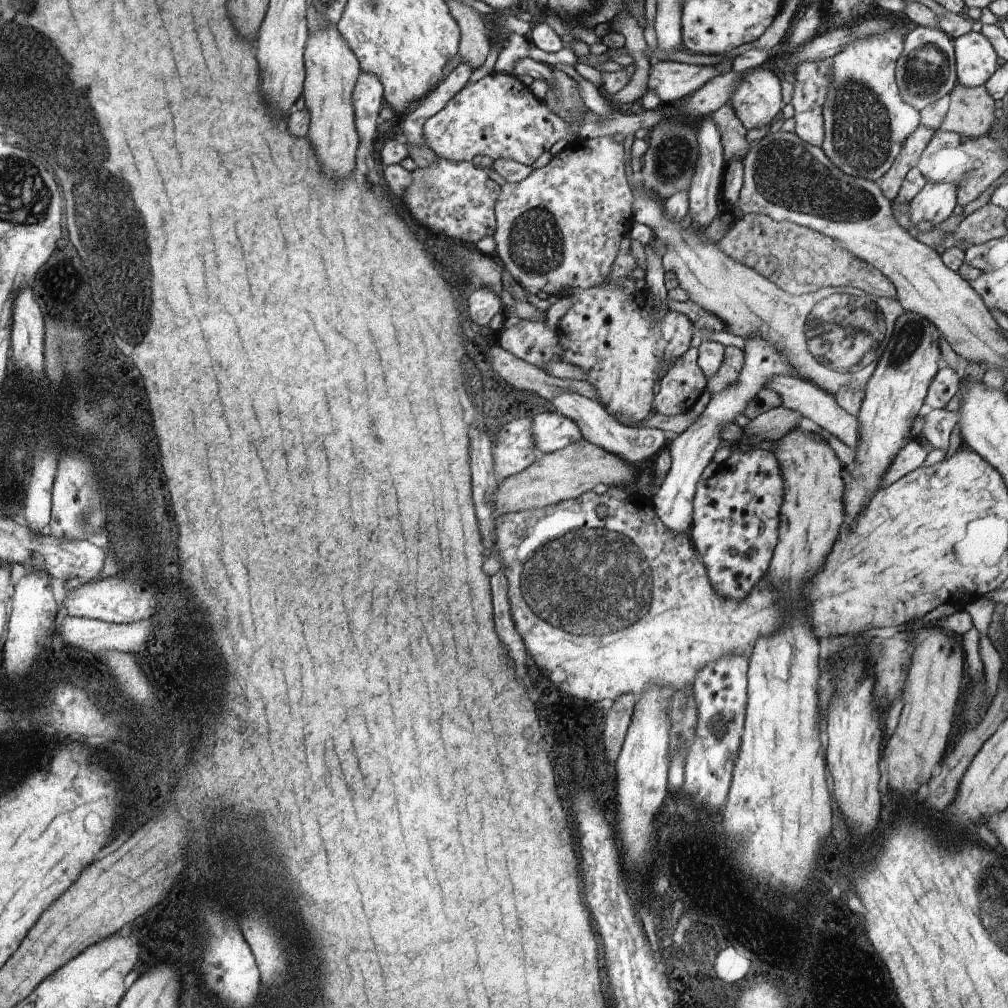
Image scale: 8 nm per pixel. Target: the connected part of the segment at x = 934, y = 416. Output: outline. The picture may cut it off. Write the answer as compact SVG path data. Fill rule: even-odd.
M934 409L921 419L921 436L938 450L947 450L954 426L960 420L960 412L948 412L946 409Z

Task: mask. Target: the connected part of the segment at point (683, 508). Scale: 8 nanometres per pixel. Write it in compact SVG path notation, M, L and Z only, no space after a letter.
M760 334L746 338L746 346L743 350L744 361L740 376L732 386L726 390L720 390L709 398L706 410L696 418L696 422L678 434L668 442L668 452L671 458L671 468L660 488L651 497L648 503L654 508L655 514L672 534L686 534L692 526L694 514L694 498L698 482L701 480L704 469L713 462L716 450L723 445L722 430L724 426L735 422L738 416L744 414L748 402L756 397L756 394L766 386L766 382L775 376L798 376L804 379L802 374L796 372L796 368L776 350L772 342L766 338L760 338Z

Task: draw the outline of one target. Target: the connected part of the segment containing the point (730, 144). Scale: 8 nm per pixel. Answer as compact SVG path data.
M732 104L723 105L711 116L712 120L716 122L718 130L720 130L726 165L730 160L742 161L749 150L749 143L746 140L747 131L742 122L736 117Z

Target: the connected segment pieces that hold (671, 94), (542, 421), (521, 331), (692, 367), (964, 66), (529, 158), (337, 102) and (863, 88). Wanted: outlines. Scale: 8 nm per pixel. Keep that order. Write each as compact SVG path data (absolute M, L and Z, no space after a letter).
M659 61L650 68L648 90L654 90L663 105L672 105L684 96L692 95L719 74L720 70L715 66Z
M560 410L544 412L533 420L534 442L536 442L536 448L540 448L542 453L562 450L583 439L580 426L572 418L566 418Z
M546 315L544 320L534 317L501 329L499 340L499 346L506 352L543 371L550 362L554 364L562 360L562 344L558 330L548 327Z
M691 347L671 364L660 382L653 411L664 416L691 411L707 387L707 380L698 366L698 348Z
M971 31L953 40L957 83L966 88L986 85L998 70L998 56L984 34Z
M492 72L488 74L488 76L484 76L484 78L476 81L473 84L466 84L462 90L454 96L454 98L448 101L448 104L438 112L438 114L434 114L431 118L428 118L426 122L424 122L423 127L423 136L424 143L436 154L438 158L446 158L450 160L450 162L470 162L473 160L475 156L488 156L492 160L512 160L516 162L520 162L520 164L526 164L528 166L532 166L534 162L544 153L549 152L552 146L556 144L556 142L562 141L563 139L569 140L570 142L578 137L578 135L571 135L570 130L568 130L568 126L566 126L566 122L562 120L562 118L558 118L556 114L552 114L544 103L538 99L531 92L529 86L526 86L523 82L520 82L515 75L512 74L498 74L498 72Z
M336 28L312 32L306 58L307 83L303 96L311 117L307 136L320 162L324 162L324 174L340 180L355 173L356 148L361 144L356 134L357 127L354 126L354 84L362 76L362 66L358 56Z
M892 24L892 28L884 30L882 34L848 42L844 50L828 58L832 64L832 78L822 110L825 138L821 148L832 164L838 166L844 174L879 182L900 154L904 140L919 126L919 111L902 100L895 80L895 68L902 54L905 33L901 25Z

